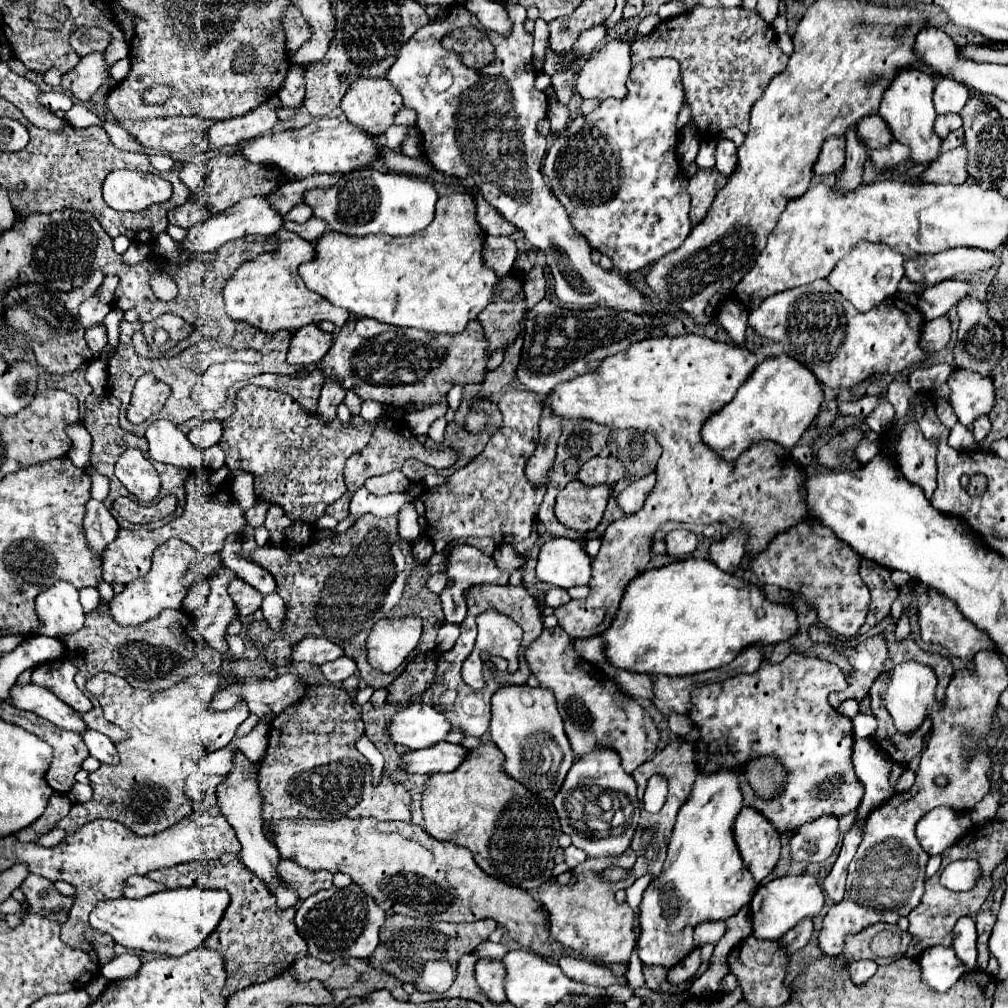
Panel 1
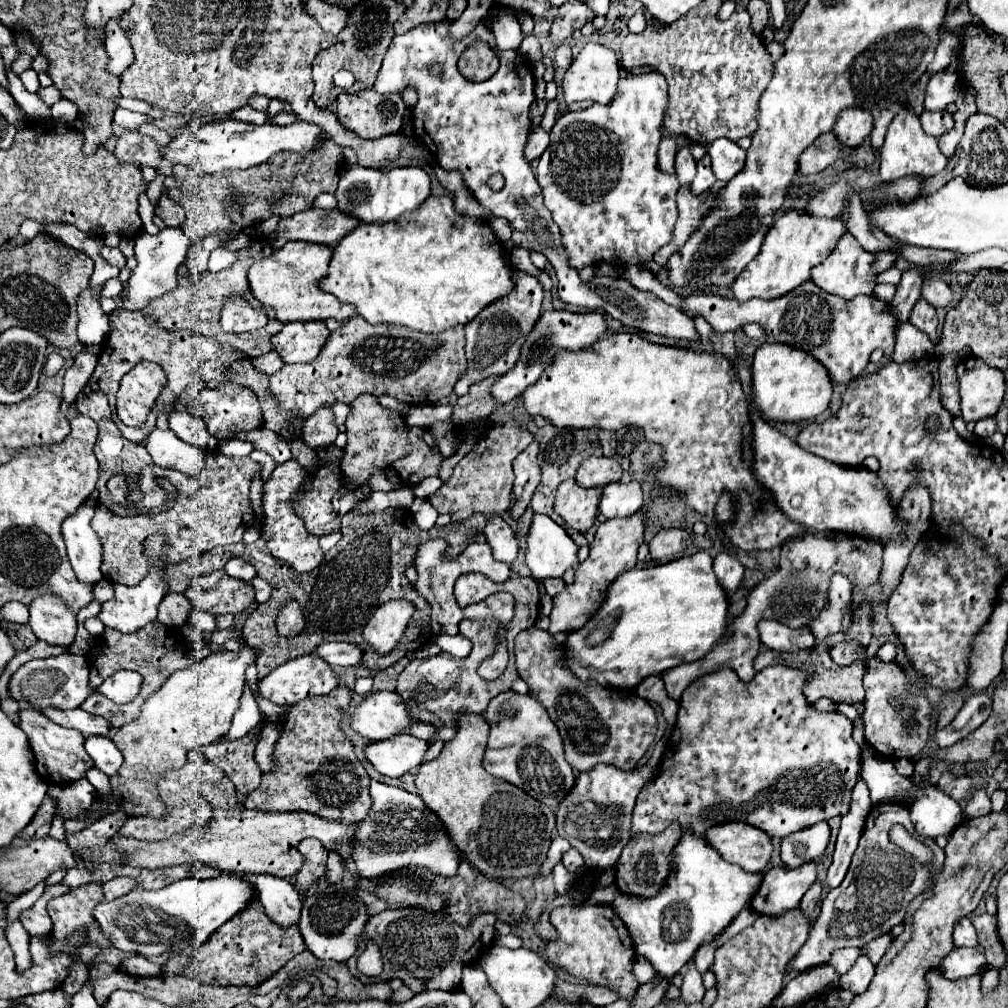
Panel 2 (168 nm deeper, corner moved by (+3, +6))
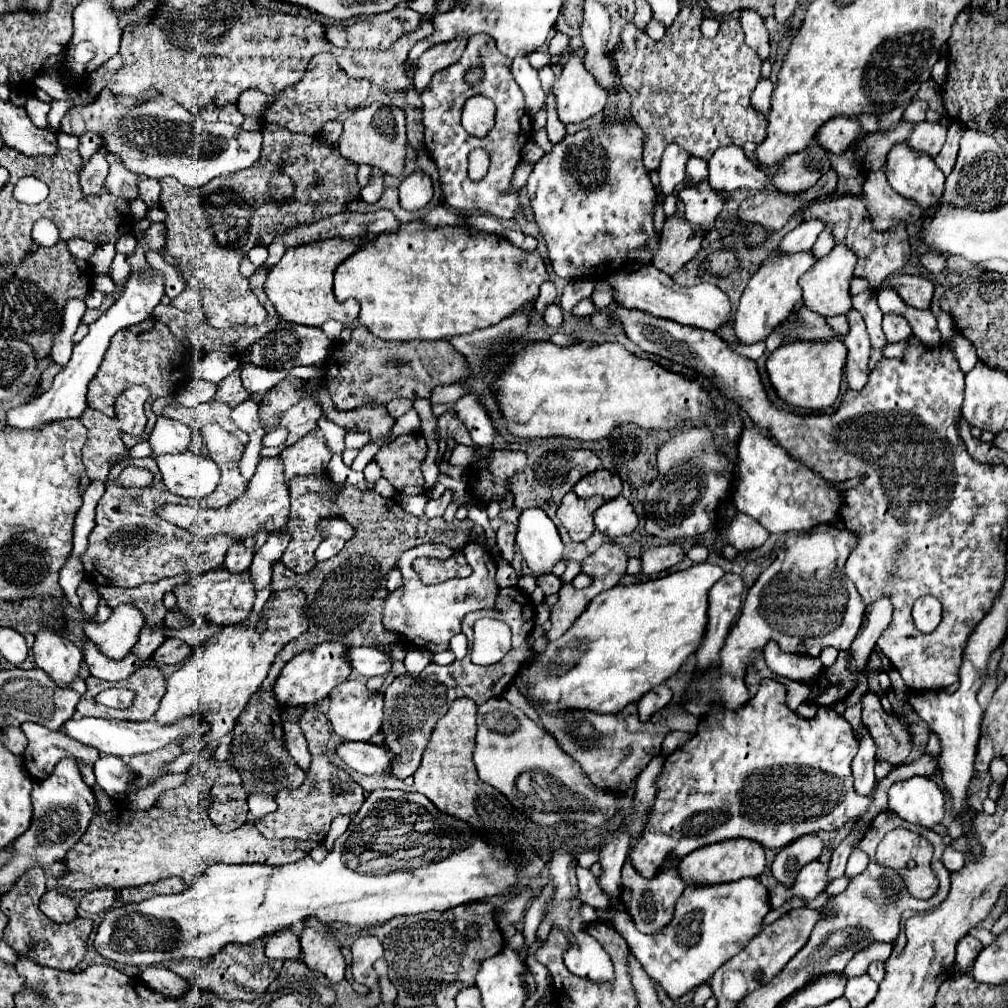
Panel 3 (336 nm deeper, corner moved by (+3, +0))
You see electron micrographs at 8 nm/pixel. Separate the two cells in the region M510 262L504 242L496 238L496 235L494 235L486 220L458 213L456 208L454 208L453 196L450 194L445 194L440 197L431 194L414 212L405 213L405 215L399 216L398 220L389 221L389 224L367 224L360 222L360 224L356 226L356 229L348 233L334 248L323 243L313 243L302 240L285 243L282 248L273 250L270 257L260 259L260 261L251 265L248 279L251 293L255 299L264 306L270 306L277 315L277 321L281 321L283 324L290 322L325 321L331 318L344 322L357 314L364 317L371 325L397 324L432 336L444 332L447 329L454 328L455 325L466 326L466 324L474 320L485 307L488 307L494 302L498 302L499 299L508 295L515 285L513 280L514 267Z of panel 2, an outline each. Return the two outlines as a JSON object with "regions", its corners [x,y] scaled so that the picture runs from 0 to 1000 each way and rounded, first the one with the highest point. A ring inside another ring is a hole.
{"regions":[[[[428,192],[411,210],[402,211],[402,213],[396,214],[395,218],[386,219],[386,222],[364,222],[357,220],[357,222],[353,224],[353,227],[345,231],[345,233],[330,246],[325,272],[318,278],[316,284],[321,290],[331,293],[338,301],[351,303],[354,313],[361,314],[368,322],[394,321],[429,333],[440,329],[443,326],[450,325],[451,322],[462,323],[462,321],[470,317],[481,305],[484,305],[490,300],[494,300],[495,297],[504,293],[511,283],[509,278],[510,265],[506,260],[500,240],[492,236],[492,233],[490,233],[482,218],[454,211],[452,206],[450,206],[449,194],[446,192],[441,192],[437,195]]],[[[300,238],[283,241],[280,246],[271,248],[268,255],[258,257],[258,259],[248,264],[246,277],[249,291],[262,304],[268,304],[275,313],[275,318],[279,318],[281,321],[288,319],[322,318],[328,315],[337,319],[344,318],[344,316],[348,316],[350,313],[354,312],[351,303],[338,301],[331,293],[321,290],[316,284],[318,278],[325,272],[329,253],[330,245],[320,241]]]]}

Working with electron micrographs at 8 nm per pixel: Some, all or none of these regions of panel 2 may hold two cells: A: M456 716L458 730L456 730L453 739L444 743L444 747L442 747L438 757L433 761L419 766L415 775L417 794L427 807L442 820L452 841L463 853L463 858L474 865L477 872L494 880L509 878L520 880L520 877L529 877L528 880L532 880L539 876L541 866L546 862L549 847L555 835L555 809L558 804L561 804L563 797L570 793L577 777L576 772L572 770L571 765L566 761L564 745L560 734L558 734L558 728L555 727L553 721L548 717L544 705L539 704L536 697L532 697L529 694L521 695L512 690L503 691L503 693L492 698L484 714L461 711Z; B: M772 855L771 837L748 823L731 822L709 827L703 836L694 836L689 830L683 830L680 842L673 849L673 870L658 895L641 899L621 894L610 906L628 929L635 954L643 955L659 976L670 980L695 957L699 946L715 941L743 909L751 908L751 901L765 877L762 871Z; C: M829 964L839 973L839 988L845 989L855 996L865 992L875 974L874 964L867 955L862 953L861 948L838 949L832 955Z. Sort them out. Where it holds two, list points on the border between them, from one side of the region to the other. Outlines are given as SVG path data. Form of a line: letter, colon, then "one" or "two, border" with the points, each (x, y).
A: two, border (484, 714), (489, 731), (481, 765), (491, 774), (514, 784), (554, 809)
B: two, border (703, 835), (703, 838), (726, 861), (735, 863), (749, 871), (761, 872)
C: two, border (862, 955), (854, 961), (847, 971), (839, 975)

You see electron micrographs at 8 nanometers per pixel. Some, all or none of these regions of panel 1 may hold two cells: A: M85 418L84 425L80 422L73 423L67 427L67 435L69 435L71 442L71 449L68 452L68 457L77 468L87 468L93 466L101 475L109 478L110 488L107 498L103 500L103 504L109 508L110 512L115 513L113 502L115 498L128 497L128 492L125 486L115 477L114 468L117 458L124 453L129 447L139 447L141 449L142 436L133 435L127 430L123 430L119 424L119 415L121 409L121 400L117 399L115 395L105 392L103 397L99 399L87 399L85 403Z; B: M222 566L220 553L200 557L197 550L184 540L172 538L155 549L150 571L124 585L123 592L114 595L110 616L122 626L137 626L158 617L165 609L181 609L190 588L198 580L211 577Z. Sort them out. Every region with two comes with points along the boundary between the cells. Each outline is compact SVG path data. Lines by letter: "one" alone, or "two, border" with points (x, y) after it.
A: two, border (84, 425), (92, 439), (89, 465)
B: one

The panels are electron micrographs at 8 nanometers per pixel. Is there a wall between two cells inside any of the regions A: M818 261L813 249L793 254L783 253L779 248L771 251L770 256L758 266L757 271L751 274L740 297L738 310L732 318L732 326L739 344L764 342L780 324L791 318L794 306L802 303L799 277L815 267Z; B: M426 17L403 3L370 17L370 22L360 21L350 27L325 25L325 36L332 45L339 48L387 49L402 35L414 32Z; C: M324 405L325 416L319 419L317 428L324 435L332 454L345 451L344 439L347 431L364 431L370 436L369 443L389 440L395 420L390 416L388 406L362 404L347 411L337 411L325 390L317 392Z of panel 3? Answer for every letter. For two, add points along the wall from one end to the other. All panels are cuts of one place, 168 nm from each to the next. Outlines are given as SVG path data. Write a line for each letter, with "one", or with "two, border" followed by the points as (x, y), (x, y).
A: one
B: one
C: two, border (325, 417), (336, 422), (346, 431)

